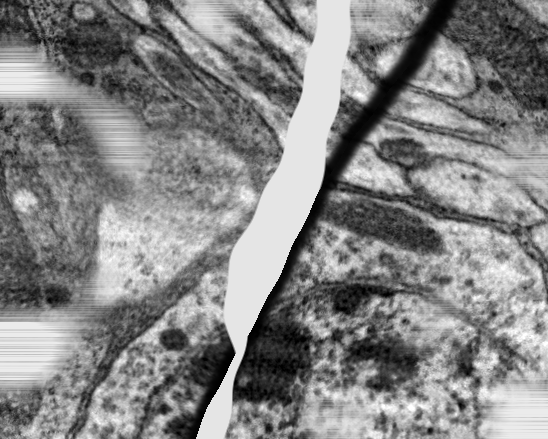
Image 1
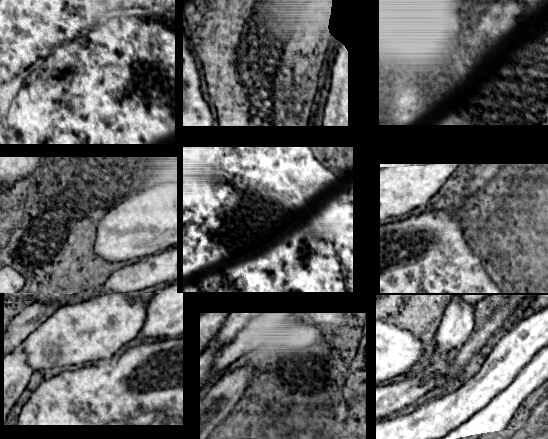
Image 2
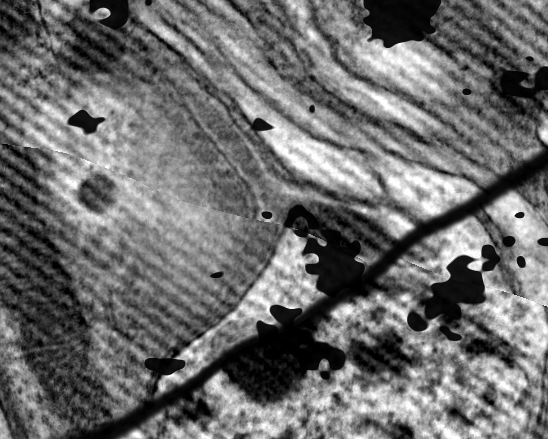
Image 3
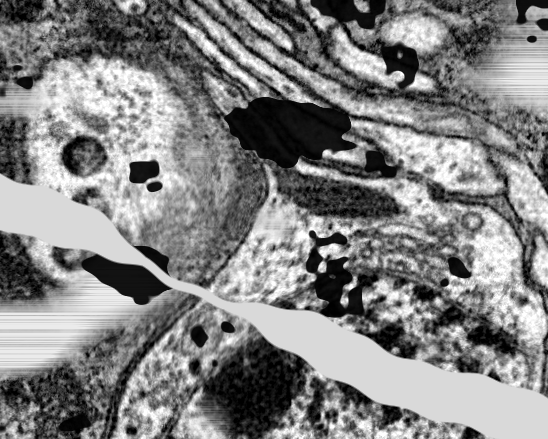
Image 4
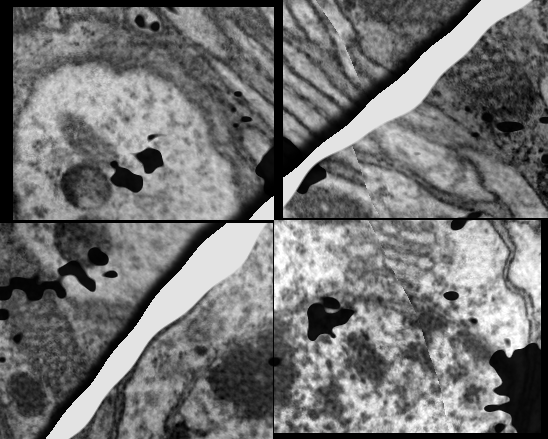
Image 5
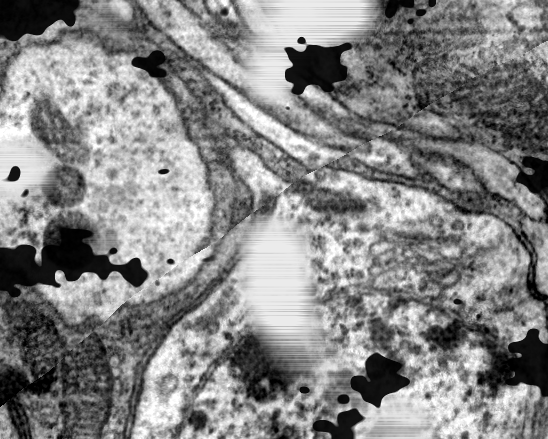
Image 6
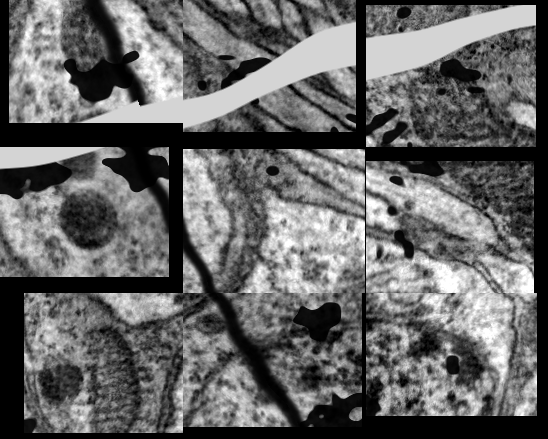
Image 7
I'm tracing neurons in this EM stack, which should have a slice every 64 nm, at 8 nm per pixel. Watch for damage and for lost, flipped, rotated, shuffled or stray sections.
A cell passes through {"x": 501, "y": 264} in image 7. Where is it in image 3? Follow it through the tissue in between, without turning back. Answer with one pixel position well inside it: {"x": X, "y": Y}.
{"x": 540, "y": 294}

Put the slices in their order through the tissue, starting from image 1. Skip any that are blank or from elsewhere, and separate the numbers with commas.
1, 2, 3, 4, 5, 6, 7

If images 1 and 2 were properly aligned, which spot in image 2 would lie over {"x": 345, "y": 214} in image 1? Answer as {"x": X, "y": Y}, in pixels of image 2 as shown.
{"x": 391, "y": 251}

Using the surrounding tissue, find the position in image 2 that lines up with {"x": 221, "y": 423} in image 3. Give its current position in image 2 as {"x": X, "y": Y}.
{"x": 285, "y": 259}

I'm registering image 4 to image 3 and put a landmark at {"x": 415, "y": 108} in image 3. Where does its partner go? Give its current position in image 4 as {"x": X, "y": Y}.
{"x": 431, "y": 76}

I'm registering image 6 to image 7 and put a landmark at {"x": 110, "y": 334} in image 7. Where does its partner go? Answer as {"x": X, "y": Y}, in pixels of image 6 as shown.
{"x": 56, "y": 345}

